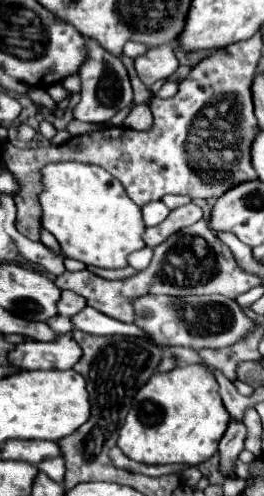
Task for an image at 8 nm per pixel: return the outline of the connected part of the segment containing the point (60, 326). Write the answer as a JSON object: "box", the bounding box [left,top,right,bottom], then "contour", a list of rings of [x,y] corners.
{"box":[47,315,74,333],"contour":[[[56,315],[49,319],[47,324],[59,333],[67,333],[74,330],[70,317],[64,317],[62,315]]]}

